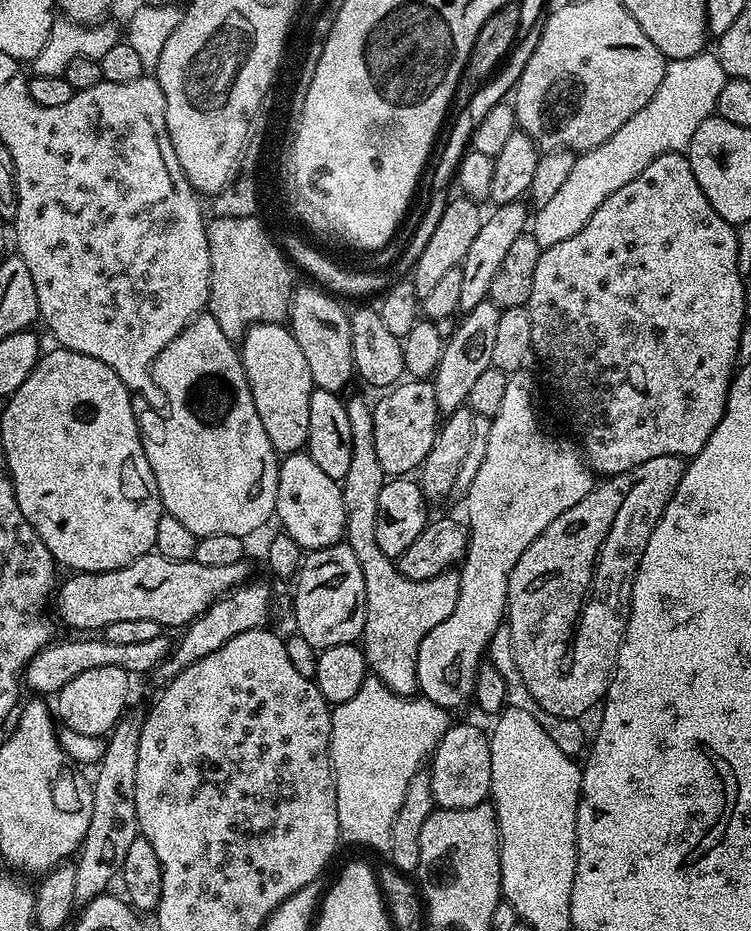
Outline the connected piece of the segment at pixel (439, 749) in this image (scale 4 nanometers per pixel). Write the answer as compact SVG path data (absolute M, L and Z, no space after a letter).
M453 723L449 727L448 733L436 743L436 750L430 757L430 775L432 777L432 797L436 800L436 808L469 808L470 806L478 806L485 803L489 799L492 790L492 775L490 774L490 736L487 731L484 732L480 728L475 728L472 724L456 724Z

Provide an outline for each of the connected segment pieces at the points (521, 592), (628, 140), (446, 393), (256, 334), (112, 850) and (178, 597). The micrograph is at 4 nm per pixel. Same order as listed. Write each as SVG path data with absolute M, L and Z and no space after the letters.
M663 456L662 458L650 458L650 462L642 462L642 466L626 470L617 476L607 477L603 481L604 488L593 487L592 493L582 498L582 502L570 506L568 512L558 514L558 518L554 518L554 522L550 522L550 526L546 526L546 530L542 530L542 534L538 534L538 538L530 542L530 546L514 566L508 579L508 607L506 609L506 622L513 635L514 658L517 659L518 670L521 671L522 679L529 687L530 694L550 715L559 716L563 720L575 720L582 717L581 715L587 708L592 708L595 704L597 707L603 701L616 667L616 655L620 649L620 643L628 625L628 615L632 609L632 583L636 577L636 568L646 550L646 542L650 542L650 534L654 526L662 518L670 498L676 493L682 482L685 467L685 457Z
M702 51L685 60L668 60L664 65L662 86L658 86L654 98L650 98L650 102L646 102L646 106L642 106L642 110L638 110L638 114L634 114L634 118L630 118L626 126L614 130L614 134L610 134L610 138L606 138L602 146L594 146L589 152L579 153L574 162L574 170L570 170L566 182L555 192L554 198L535 209L530 220L530 235L536 239L540 249L558 246L558 242L574 238L574 234L578 234L578 230L582 230L586 222L590 222L594 210L598 210L598 206L602 206L602 202L606 202L606 198L610 198L614 190L622 190L626 182L638 178L638 174L642 174L642 170L646 170L646 166L650 166L654 158L667 152L683 153L687 150L690 138L694 138L694 130L698 130L698 126L702 126L706 118L714 115L718 94L722 94L725 79L722 66L711 51Z
M491 299L478 302L474 310L465 312L459 317L453 336L445 339L444 349L434 379L431 381L434 386L437 413L447 414L465 407L474 382L492 367L494 342L498 339L498 318L501 311L500 305L493 304Z
M256 324L245 332L238 351L252 388L258 418L262 418L272 448L278 454L301 451L310 434L310 394L314 387L302 346L298 346L284 324Z
M131 714L121 717L106 740L103 758L98 762L98 774L94 776L93 796L94 810L91 811L90 826L87 827L86 838L83 839L81 849L77 855L75 865L75 902L78 906L88 904L98 895L103 895L109 888L108 884L116 880L122 862L134 838L139 835L137 826L137 803L134 802L137 782L138 745L141 742L141 719Z
M149 554L113 572L76 572L55 593L55 615L72 628L103 630L125 618L150 618L150 622L158 622L165 629L180 630L198 619L215 600L245 583L251 577L251 566L247 559L231 566L202 566L195 558L167 560Z

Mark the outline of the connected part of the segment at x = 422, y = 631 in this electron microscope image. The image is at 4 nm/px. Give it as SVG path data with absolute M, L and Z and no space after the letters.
M360 396L347 397L346 403L350 414L352 453L350 470L346 470L346 478L342 481L346 510L344 530L346 543L354 550L358 566L362 566L366 601L362 637L364 656L368 659L371 675L399 696L412 696L418 689L418 646L422 646L422 638L426 638L438 622L446 622L446 618L454 614L460 574L459 571L449 570L434 578L411 580L400 575L393 557L382 554L374 534L374 522L380 486L385 483L386 477L374 451L373 405L367 404Z

